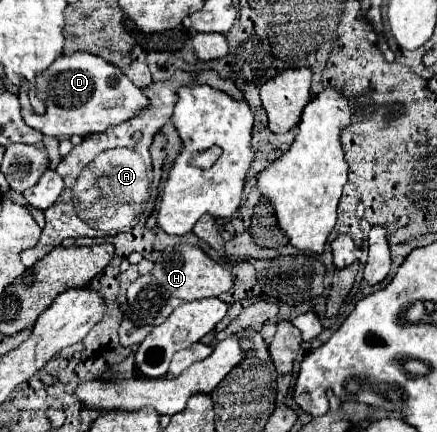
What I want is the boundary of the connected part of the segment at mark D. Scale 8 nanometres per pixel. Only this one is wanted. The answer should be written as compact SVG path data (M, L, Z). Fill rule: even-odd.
M75 52L71 56L59 56L49 70L45 70L35 84L37 96L45 100L47 112L43 116L35 114L27 90L19 92L21 100L21 112L27 126L39 130L47 136L89 136L95 132L103 132L113 124L121 124L133 116L137 116L141 110L149 108L149 98L143 94L141 88L137 88L121 68L105 62L103 58L97 58L89 52Z

